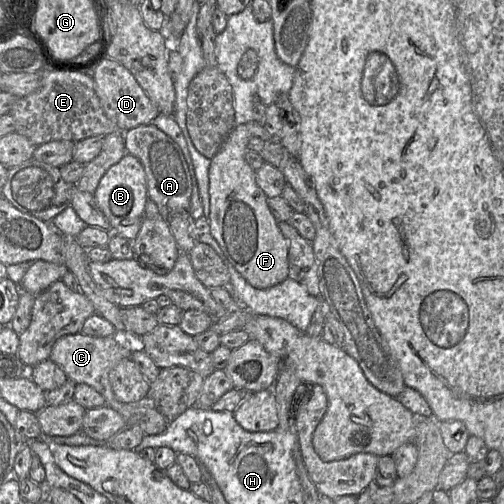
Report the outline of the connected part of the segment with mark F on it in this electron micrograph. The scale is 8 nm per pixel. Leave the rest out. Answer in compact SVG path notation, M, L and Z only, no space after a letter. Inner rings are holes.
M255 120L236 125L230 132L219 151L211 159L209 167L210 215L209 225L211 234L220 245L226 259L243 278L254 288L268 289L280 284L288 278L288 240L282 234L278 222L267 204L267 196L256 183L254 171L245 159L248 151L247 144L252 137L260 137L265 142L280 142Z

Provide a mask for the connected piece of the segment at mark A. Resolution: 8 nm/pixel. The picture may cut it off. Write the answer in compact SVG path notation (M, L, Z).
M139 125L122 132L126 152L142 163L147 180L148 198L153 200L162 217L189 212L192 183L188 164L179 145L155 125Z

